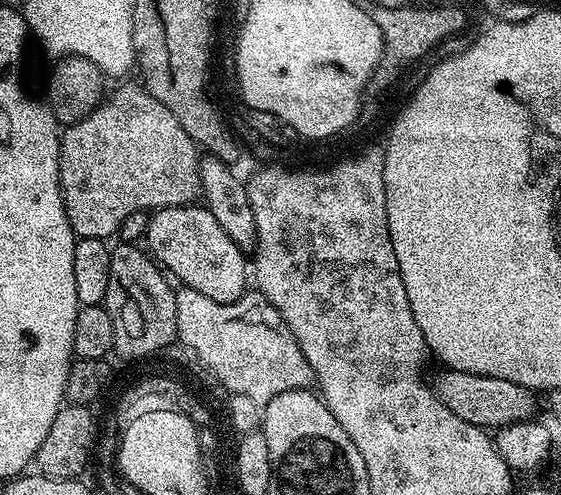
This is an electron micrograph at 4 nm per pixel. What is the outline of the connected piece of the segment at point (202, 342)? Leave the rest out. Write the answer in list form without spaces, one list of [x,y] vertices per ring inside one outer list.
[[[181,286],[176,291],[176,339],[184,342],[212,370],[213,377],[228,393],[250,397],[261,405],[278,397],[278,393],[302,391],[314,383],[310,361],[306,361],[302,349],[298,349],[298,341],[294,341],[294,333],[290,333],[286,321],[282,321],[282,313],[256,289],[245,290],[244,295],[233,303],[219,303]]]

